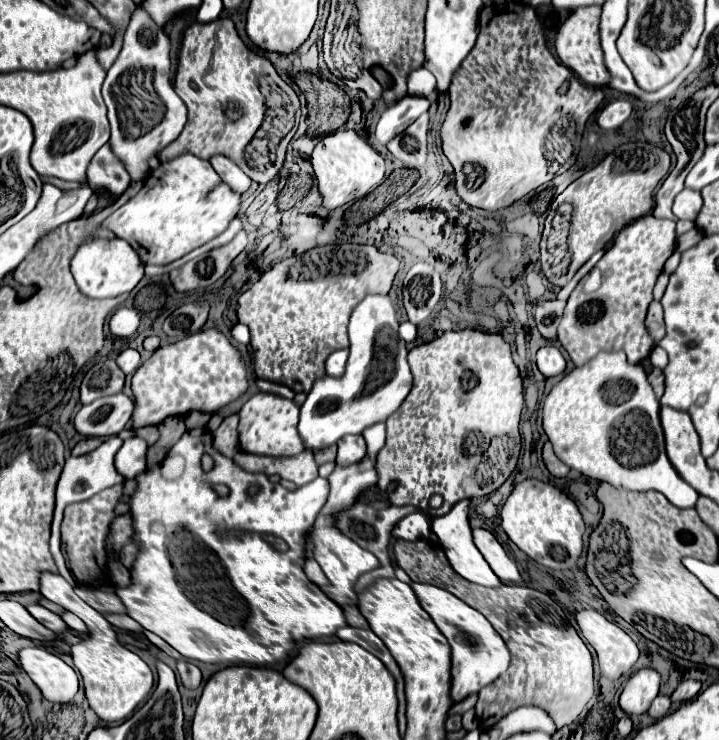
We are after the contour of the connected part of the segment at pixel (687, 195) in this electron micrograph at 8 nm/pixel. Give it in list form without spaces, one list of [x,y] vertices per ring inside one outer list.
[[[684,186],[673,202],[675,218],[677,220],[695,220],[699,210],[701,210],[701,194]]]

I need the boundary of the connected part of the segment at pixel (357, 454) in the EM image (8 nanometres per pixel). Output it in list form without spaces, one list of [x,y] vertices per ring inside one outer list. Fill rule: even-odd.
[[[345,436],[339,440],[339,452],[337,452],[337,466],[351,466],[363,460],[365,456],[365,440],[363,436]]]

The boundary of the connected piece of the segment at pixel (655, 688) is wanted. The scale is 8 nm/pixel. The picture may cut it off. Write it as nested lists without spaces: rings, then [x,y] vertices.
[[[643,668],[643,670],[635,672],[627,680],[627,684],[621,692],[619,704],[621,704],[623,712],[629,716],[647,712],[647,708],[651,706],[651,702],[659,694],[659,686],[661,686],[661,676],[657,670]]]

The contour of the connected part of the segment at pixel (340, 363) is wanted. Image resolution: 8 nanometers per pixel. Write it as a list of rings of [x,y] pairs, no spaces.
[[[335,350],[325,362],[327,374],[329,376],[341,376],[345,370],[345,362],[347,362],[347,350]]]

